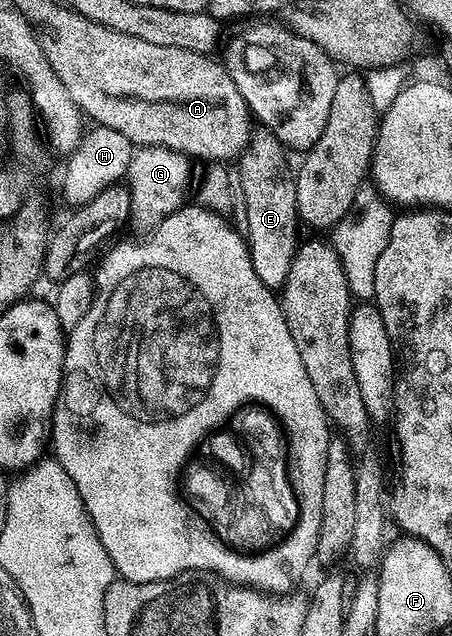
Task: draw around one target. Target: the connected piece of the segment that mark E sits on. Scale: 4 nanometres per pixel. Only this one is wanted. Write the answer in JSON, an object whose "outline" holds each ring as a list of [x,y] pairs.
{"outline":[[[262,135],[262,140],[257,139],[250,145],[249,151],[239,158],[241,164],[241,180],[239,176],[239,200],[245,203],[245,228],[249,257],[255,266],[255,274],[269,288],[281,290],[287,282],[287,274],[291,270],[291,262],[297,253],[299,237],[297,237],[297,220],[299,221],[299,209],[297,207],[297,181],[294,169],[289,169],[285,161],[286,149],[276,138],[271,135]]]}

